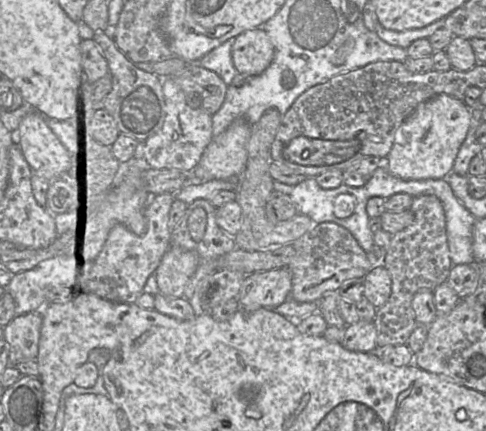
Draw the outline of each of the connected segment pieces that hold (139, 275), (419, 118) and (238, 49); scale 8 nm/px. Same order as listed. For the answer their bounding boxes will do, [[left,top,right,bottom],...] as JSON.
[[88,193,175,303],[382,94,470,180],[232,27,275,76]]

